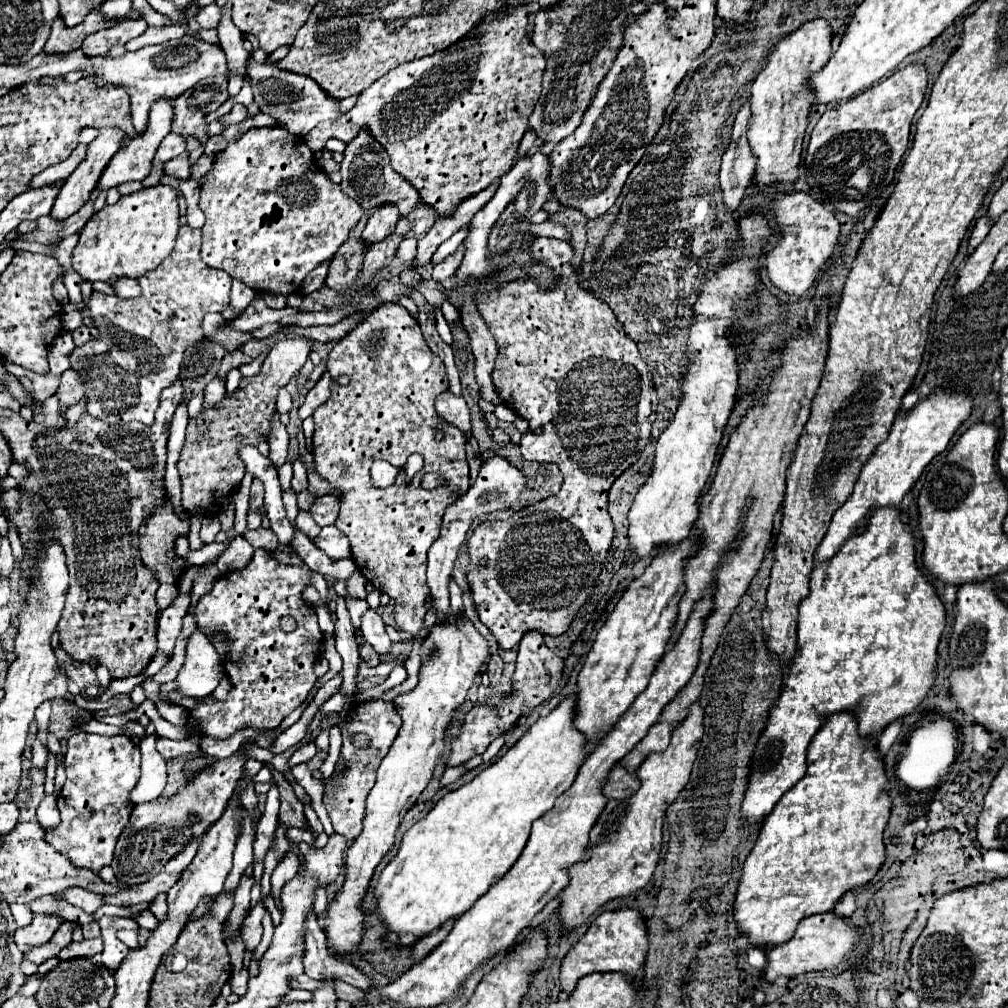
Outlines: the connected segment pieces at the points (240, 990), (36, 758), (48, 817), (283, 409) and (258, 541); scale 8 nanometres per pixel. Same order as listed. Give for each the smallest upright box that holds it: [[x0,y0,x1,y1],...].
[[230,968,248,998],[32,738,48,768],[38,796,60,830],[278,388,292,414],[244,528,279,551]]

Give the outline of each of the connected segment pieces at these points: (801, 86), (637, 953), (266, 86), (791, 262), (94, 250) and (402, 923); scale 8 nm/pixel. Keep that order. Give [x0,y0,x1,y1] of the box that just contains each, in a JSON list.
[[748,18,832,190],[560,908,648,992],[246,56,340,136],[766,192,840,296],[72,184,180,284],[376,694,584,938]]

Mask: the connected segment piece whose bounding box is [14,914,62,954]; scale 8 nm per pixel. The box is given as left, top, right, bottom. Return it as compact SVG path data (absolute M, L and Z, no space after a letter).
M34 914L32 922L24 928L18 928L14 938L18 948L26 954L30 948L28 946L42 946L46 944L52 934L58 930L58 926L62 924L62 918L58 916L46 916L46 914Z

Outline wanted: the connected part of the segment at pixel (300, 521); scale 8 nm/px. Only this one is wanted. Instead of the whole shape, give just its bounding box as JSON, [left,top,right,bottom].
[296,510,321,541]

